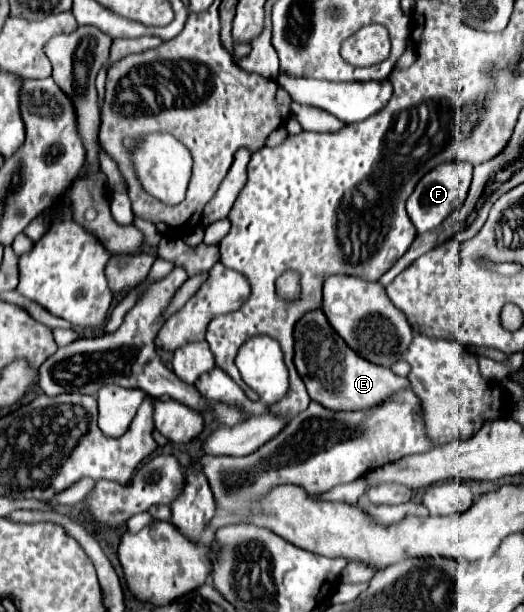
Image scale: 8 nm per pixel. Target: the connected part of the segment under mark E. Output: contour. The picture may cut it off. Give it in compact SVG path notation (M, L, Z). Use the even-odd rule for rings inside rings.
M322 311L306 313L294 329L296 339L296 355L294 365L308 389L312 401L322 403L322 407L330 411L364 411L384 403L394 393L408 389L410 381L392 373L386 367L378 367L374 363L358 357L340 335L330 327L326 315Z

